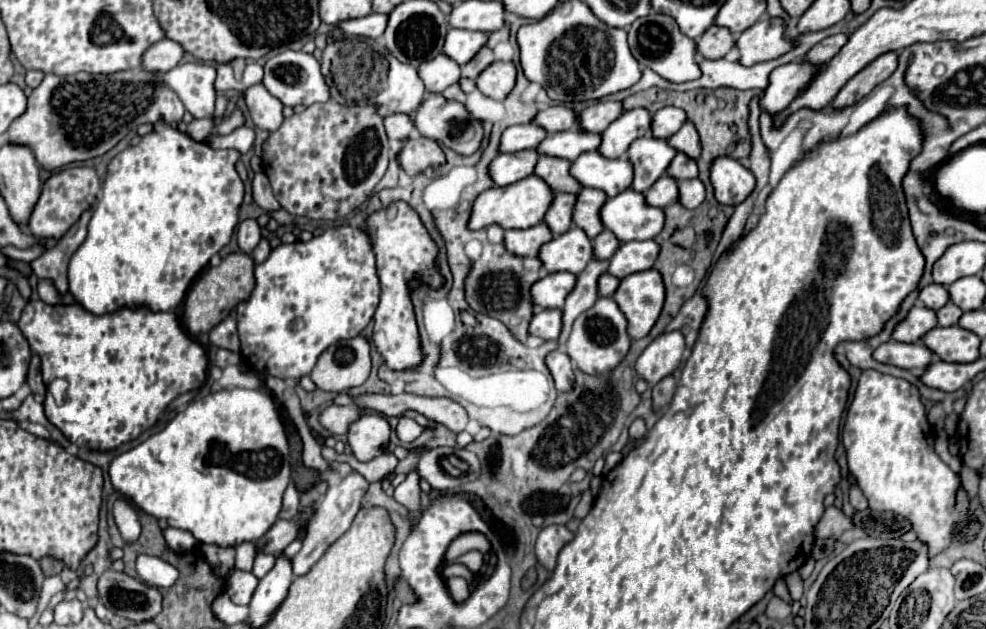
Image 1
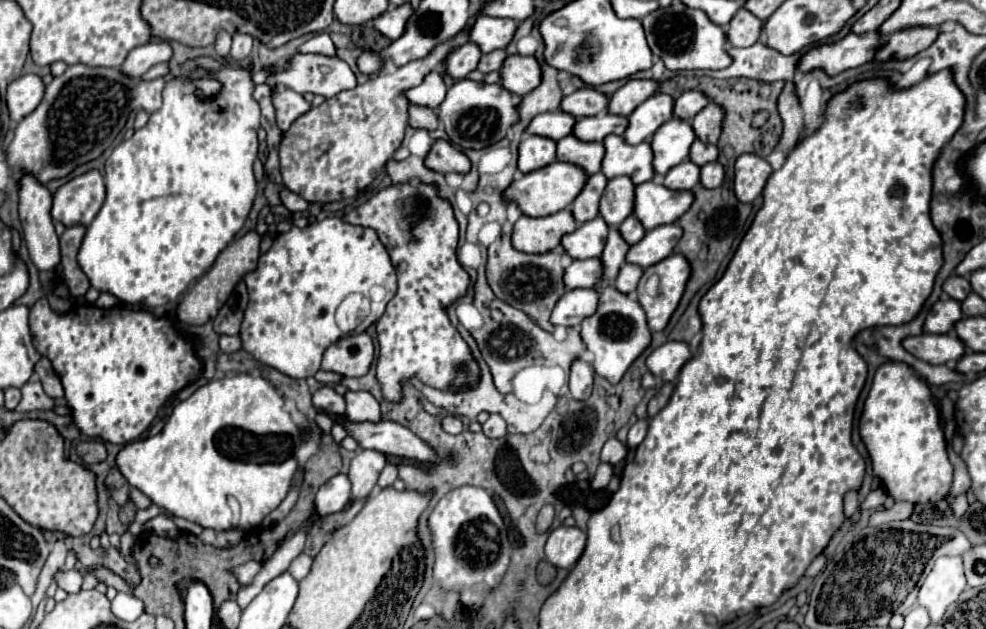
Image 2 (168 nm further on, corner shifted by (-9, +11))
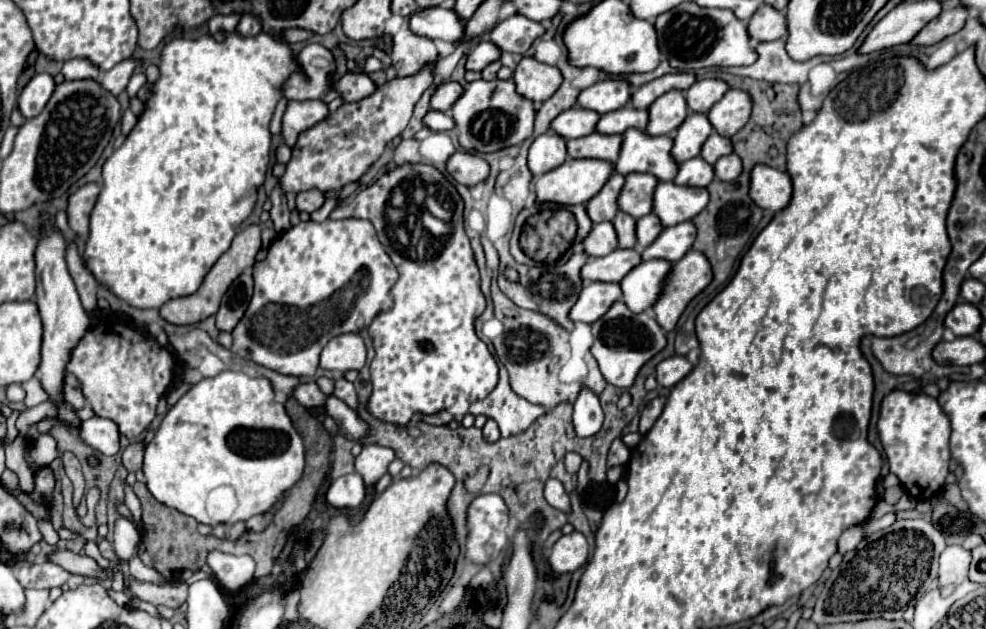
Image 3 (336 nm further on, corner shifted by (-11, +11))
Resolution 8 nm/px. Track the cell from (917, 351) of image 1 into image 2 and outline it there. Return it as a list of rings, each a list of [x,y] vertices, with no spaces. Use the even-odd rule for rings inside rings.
[[[952,331],[944,335],[922,333],[914,337],[906,337],[902,339],[902,347],[906,347],[906,351],[912,353],[914,357],[926,363],[932,363],[932,365],[944,365],[948,361],[958,361],[964,353],[962,341]]]

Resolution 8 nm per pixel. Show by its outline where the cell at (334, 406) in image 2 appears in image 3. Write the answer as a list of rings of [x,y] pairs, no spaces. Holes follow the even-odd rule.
[[[300,383],[294,387],[292,397],[304,407],[320,407],[320,405],[324,405],[326,395],[318,389],[316,383]]]

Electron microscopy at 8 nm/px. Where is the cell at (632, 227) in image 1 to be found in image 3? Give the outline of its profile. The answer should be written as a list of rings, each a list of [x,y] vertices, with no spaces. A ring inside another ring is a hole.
[[[658,183],[654,193],[654,213],[664,227],[694,219],[708,205],[708,189],[680,187],[676,183]]]

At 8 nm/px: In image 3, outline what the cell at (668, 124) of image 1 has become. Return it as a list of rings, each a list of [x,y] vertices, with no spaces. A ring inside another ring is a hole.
[[[702,79],[696,81],[688,91],[686,91],[686,101],[688,107],[696,113],[708,113],[714,103],[718,103],[724,93],[728,91],[728,83],[722,79]]]

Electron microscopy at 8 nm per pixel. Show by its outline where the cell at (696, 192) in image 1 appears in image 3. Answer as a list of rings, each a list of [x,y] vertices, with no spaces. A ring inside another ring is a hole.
[[[736,153],[726,155],[726,157],[720,157],[716,161],[716,165],[714,165],[714,171],[716,171],[716,177],[720,181],[734,181],[734,179],[738,179],[738,175],[742,173],[740,157]]]

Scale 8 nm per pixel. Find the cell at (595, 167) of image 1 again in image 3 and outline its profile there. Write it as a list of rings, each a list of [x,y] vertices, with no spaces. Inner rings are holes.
[[[628,129],[624,133],[616,171],[628,173],[652,173],[660,181],[674,181],[678,163],[672,163],[672,137],[652,137],[640,129]]]

